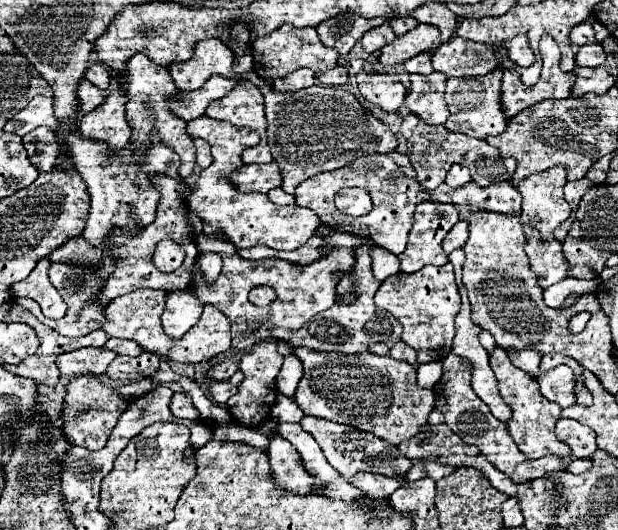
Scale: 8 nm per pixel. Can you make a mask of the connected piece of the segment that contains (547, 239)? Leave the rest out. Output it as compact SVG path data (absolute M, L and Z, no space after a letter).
M562 166L532 174L530 178L522 180L516 188L522 194L522 228L526 234L526 254L532 262L534 272L538 274L538 284L542 288L548 288L564 278L568 278L568 260L562 254L562 244L554 238L554 230L568 220L570 216L570 206L564 198L564 184L566 184L566 170Z

